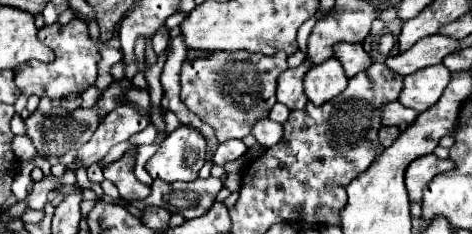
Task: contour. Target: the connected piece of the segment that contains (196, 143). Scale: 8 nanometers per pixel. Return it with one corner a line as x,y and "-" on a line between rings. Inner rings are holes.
181,125
161,143
159,151
147,161
151,177
159,177
167,183
195,181
199,169
205,163
207,141
191,125

